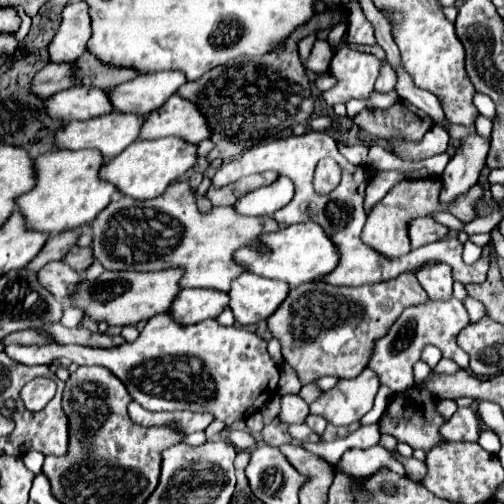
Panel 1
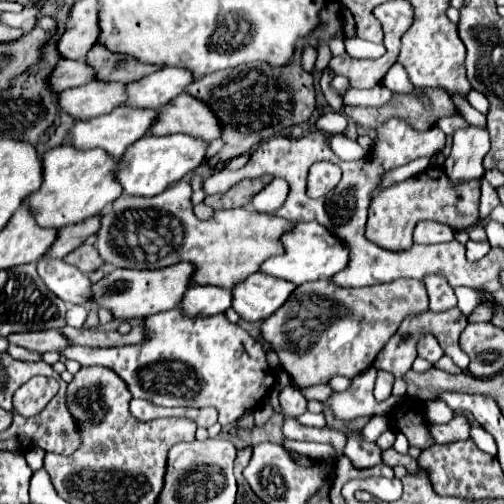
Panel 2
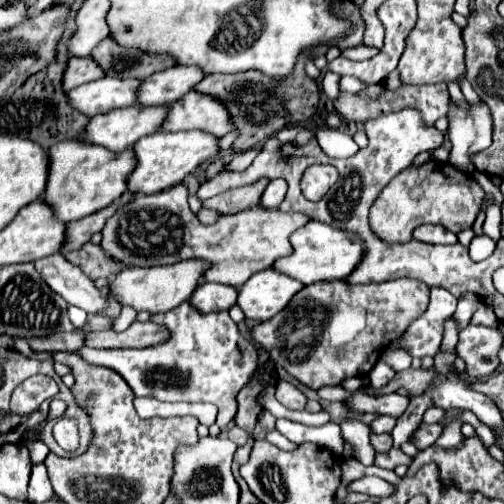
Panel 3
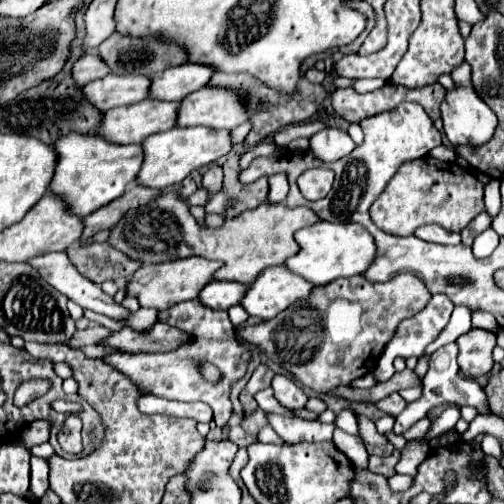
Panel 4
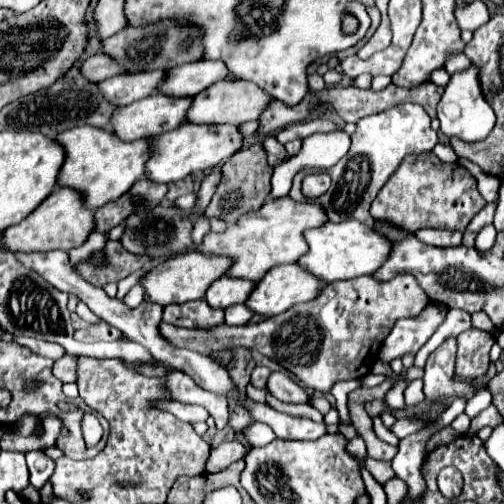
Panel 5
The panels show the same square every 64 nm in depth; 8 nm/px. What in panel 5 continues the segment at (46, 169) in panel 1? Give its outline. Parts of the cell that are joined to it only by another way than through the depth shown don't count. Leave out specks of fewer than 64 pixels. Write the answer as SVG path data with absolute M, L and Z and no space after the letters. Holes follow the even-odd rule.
M70 128L64 130L56 142L64 148L66 158L60 168L58 186L72 188L84 196L84 206L90 210L96 210L110 200L116 200L124 192L130 190L130 186L144 176L144 164L150 158L150 140L134 140L134 142L122 142L120 138L112 136L112 132L100 130L100 128Z

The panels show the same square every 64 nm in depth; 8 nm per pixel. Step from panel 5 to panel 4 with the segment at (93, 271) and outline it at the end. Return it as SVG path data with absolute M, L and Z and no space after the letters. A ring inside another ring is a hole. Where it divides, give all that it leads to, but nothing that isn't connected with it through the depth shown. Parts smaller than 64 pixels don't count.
M90 244L76 248L72 246L68 248L68 258L80 274L96 284L104 280L124 280L140 268L140 262L124 256L122 252L116 252L108 244Z

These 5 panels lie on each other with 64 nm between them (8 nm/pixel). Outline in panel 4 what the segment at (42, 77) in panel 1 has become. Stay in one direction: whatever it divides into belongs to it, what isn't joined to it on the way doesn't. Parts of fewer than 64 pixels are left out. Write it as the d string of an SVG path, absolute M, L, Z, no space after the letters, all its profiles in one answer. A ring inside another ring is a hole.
M84 54L80 56L76 62L74 62L74 68L72 68L72 78L76 84L84 86L88 84L90 80L96 80L96 78L104 78L106 74L110 74L108 66L100 60L100 56L96 54Z

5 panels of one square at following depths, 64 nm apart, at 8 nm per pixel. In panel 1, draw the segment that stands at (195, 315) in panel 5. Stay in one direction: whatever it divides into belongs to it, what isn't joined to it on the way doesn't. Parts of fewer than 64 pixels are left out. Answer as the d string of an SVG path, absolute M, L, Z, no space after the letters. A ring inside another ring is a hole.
M158 314L148 320L138 340L114 348L86 346L8 346L8 356L20 364L52 364L74 362L78 366L102 366L122 380L130 396L152 412L208 412L224 424L244 422L258 412L274 394L280 380L280 370L266 350L266 340L258 334L230 326L224 328L216 320L204 320L192 326L176 324L168 314Z

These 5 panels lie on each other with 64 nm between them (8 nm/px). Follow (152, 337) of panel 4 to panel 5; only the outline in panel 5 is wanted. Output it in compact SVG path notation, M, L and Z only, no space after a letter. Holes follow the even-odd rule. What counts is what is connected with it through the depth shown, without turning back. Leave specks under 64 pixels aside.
M400 274L388 282L378 282L372 276L358 276L356 280L326 284L316 300L296 304L290 310L258 324L238 328L224 324L212 330L188 330L162 322L160 336L164 336L164 342L174 348L188 348L200 354L238 346L252 348L276 360L304 386L318 392L330 392L330 388L340 380L366 376L396 320L418 316L428 302L428 296L424 296L414 276Z

